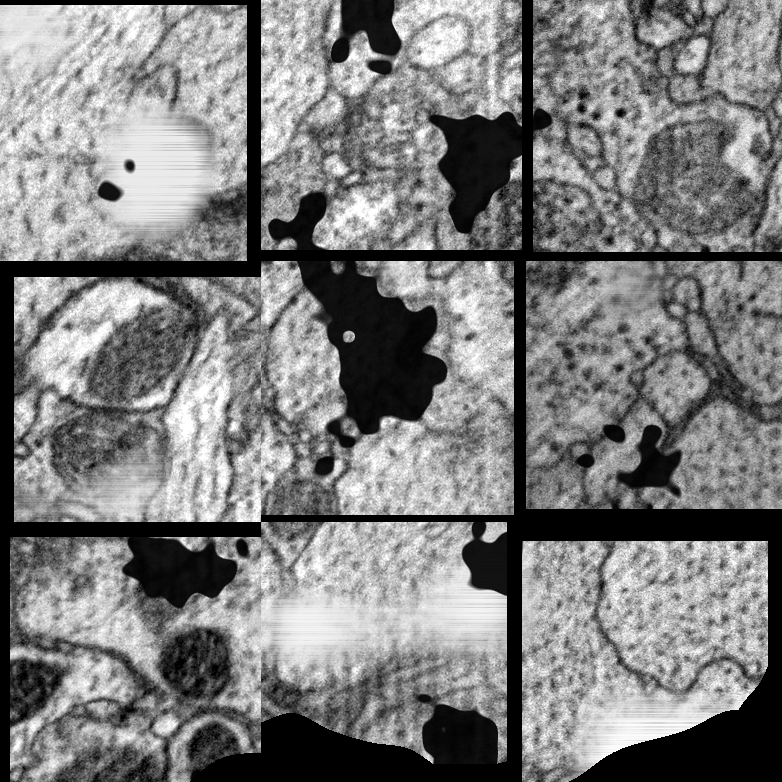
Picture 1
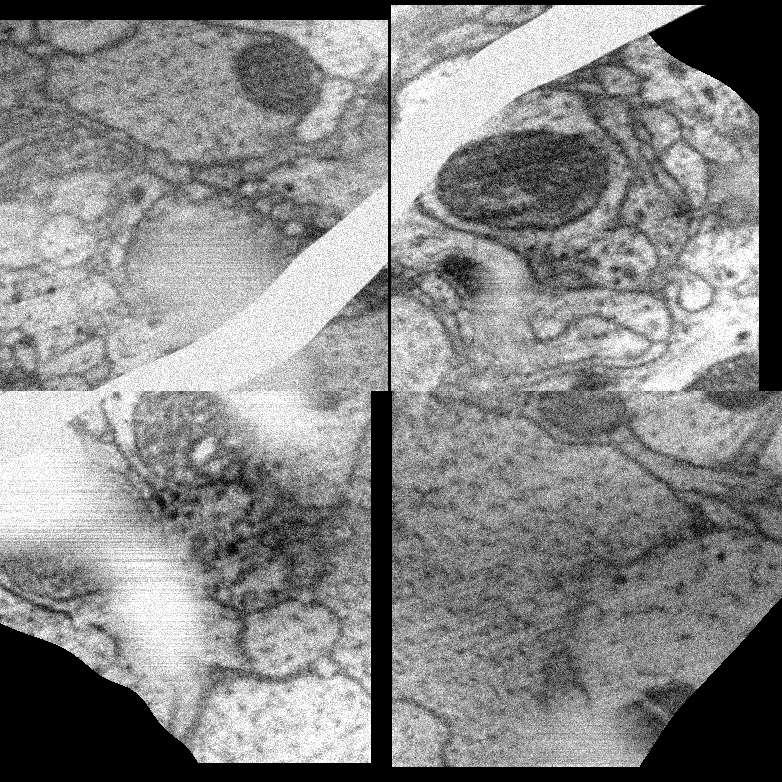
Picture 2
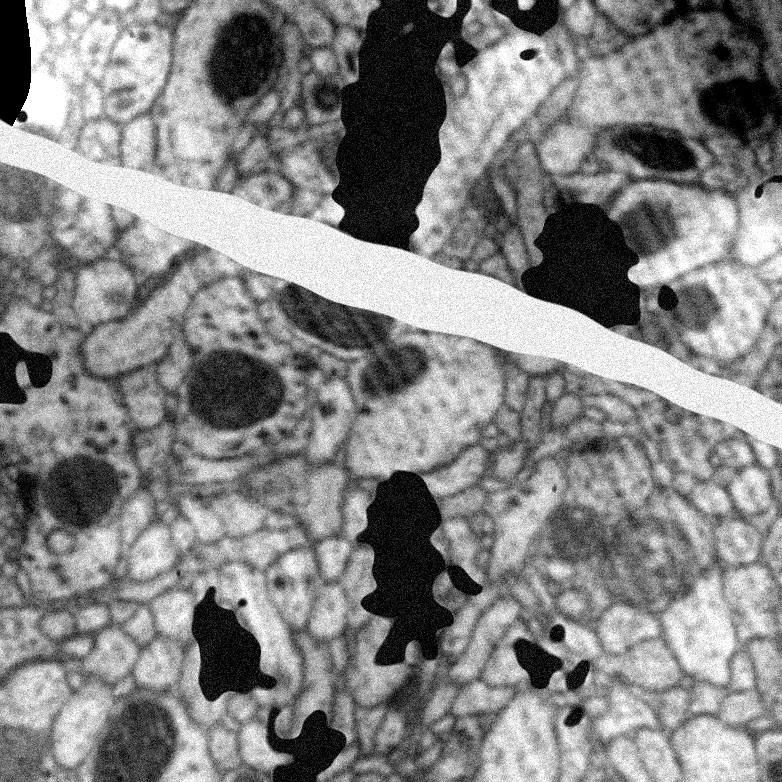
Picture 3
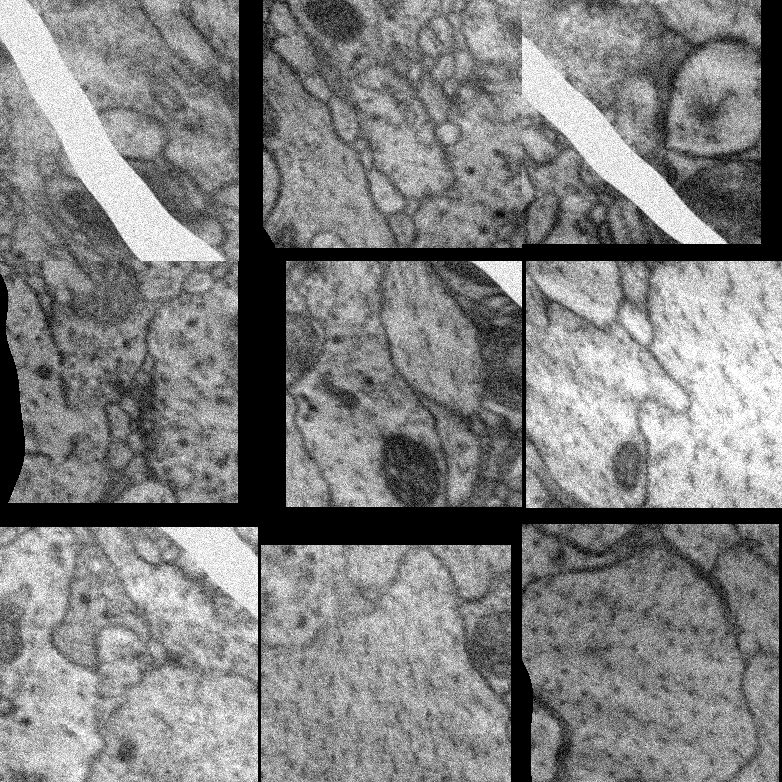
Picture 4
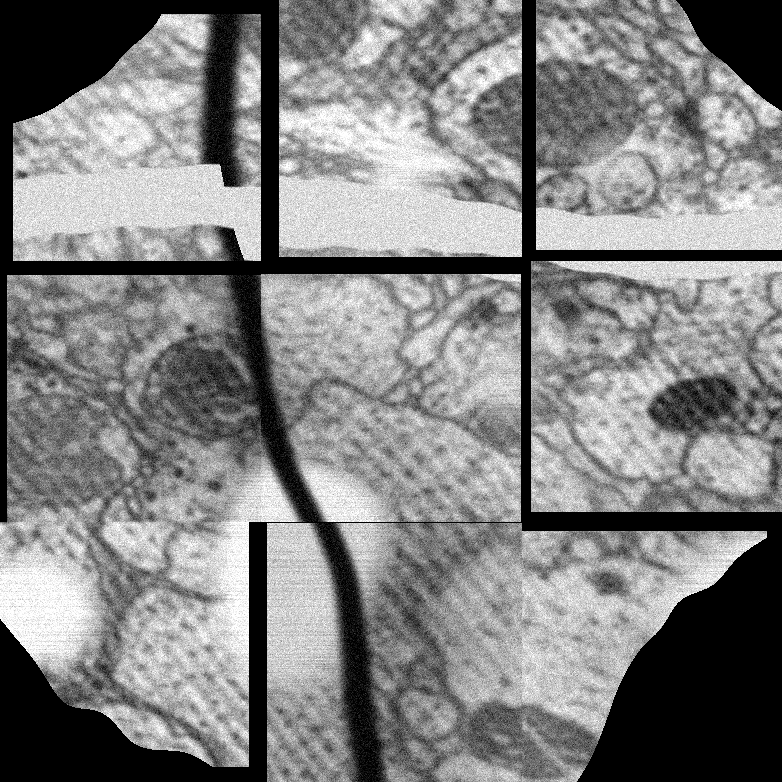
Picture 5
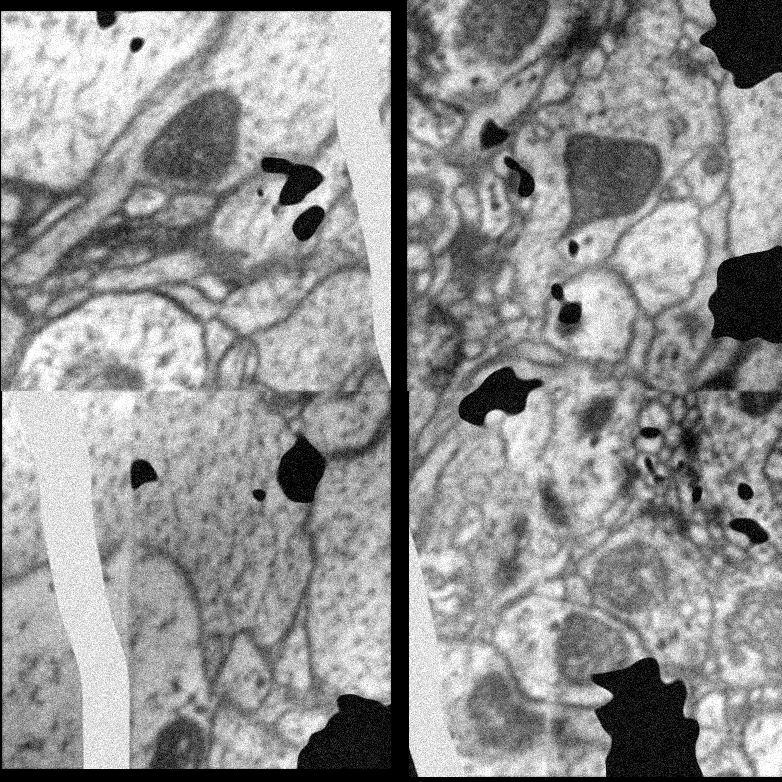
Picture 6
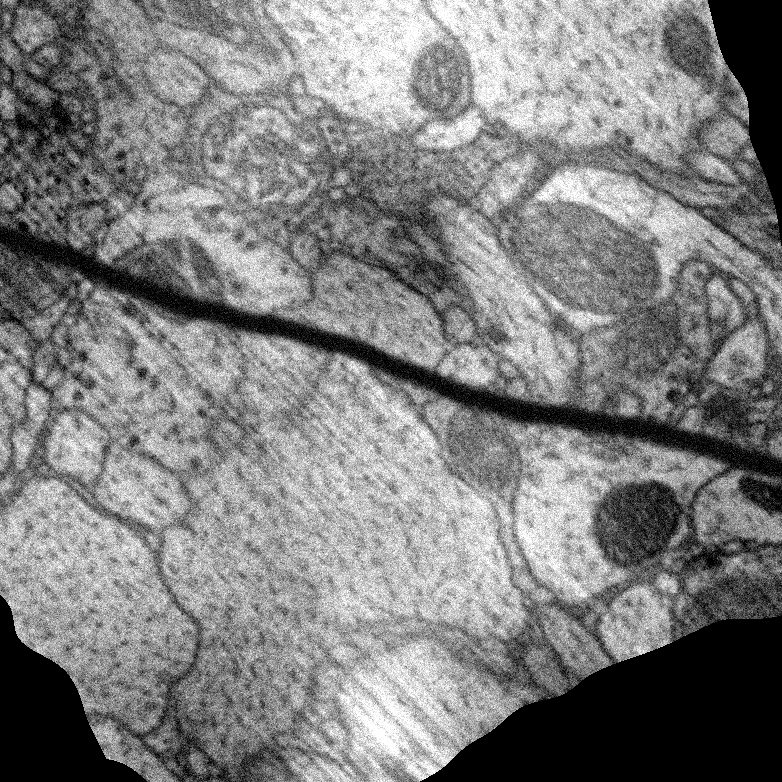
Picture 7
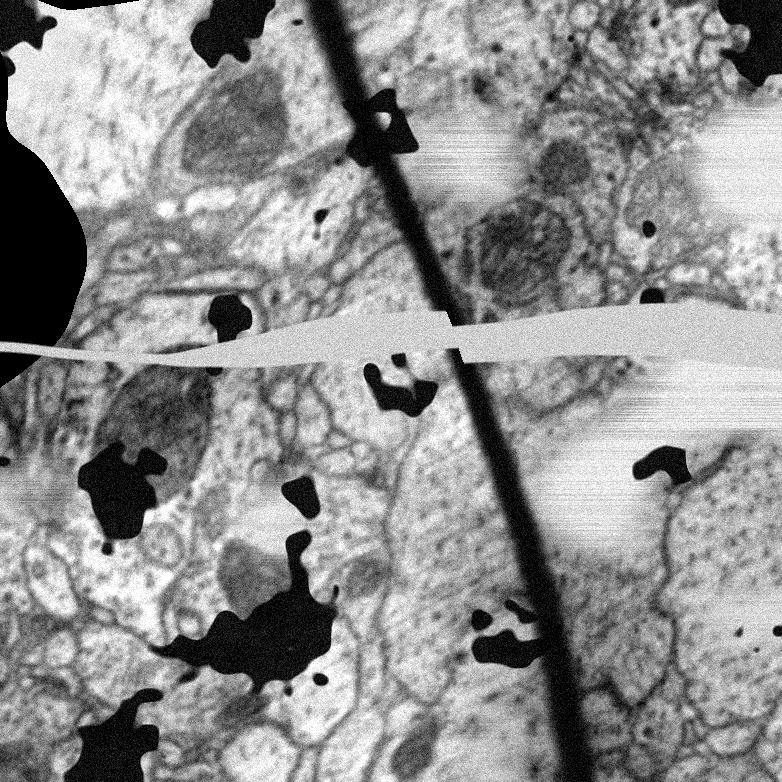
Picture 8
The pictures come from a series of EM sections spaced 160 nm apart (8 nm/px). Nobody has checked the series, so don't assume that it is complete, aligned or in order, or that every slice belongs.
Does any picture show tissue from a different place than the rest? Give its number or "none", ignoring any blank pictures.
3

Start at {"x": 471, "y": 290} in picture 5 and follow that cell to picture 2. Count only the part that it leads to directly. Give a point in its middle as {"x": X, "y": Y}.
{"x": 552, "y": 310}

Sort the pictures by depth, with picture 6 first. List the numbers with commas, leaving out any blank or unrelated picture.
6, 8, 5, 2, 7, 1, 4

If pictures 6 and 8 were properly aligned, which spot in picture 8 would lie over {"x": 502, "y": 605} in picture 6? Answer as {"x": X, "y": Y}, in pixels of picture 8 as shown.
{"x": 430, "y": 199}

